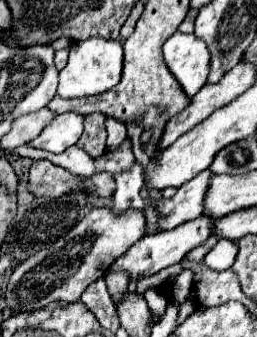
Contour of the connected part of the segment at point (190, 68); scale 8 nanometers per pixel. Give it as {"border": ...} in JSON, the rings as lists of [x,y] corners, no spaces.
{"border":[[[175,33],[163,45],[163,55],[173,77],[181,83],[185,95],[191,99],[205,83],[209,73],[209,51],[193,33]]]}

